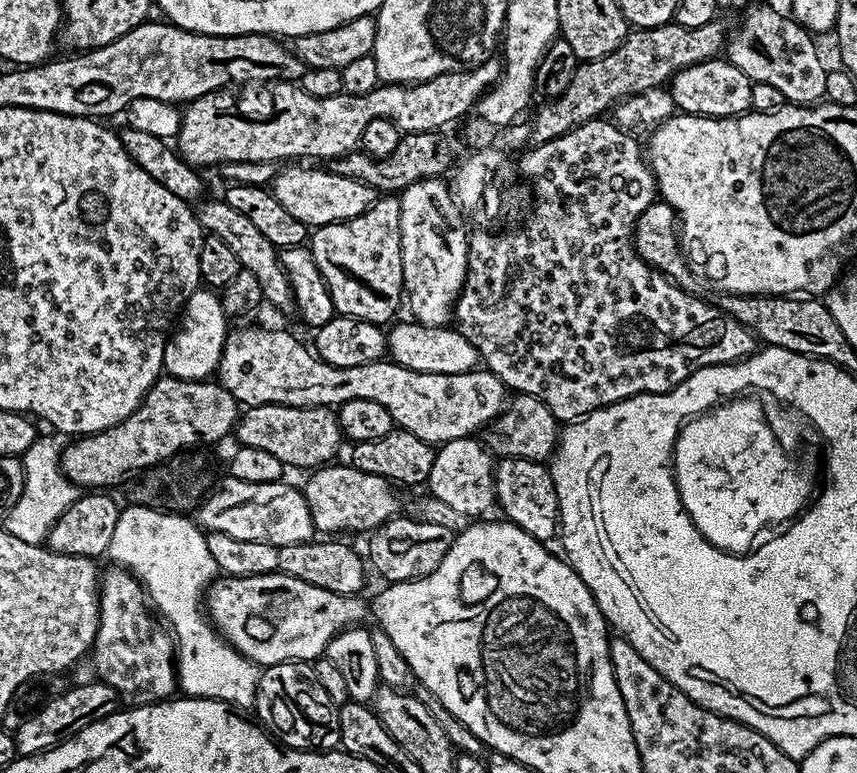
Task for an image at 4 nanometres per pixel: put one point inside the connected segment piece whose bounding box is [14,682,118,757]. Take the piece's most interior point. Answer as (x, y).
(57, 720)

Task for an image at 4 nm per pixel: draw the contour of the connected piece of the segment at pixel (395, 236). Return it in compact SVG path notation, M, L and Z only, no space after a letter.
M388 194L377 199L376 203L358 214L358 218L350 218L337 224L324 224L315 229L310 236L310 247L314 262L330 290L333 309L339 315L381 326L393 319L391 316L395 314L399 304L401 307L402 297L405 295L400 245L400 202L395 195Z

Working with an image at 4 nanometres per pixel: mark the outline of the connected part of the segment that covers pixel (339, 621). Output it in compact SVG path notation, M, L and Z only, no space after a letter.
M282 571L267 572L266 574L254 574L253 576L224 576L217 578L208 585L206 593L206 615L214 625L217 632L236 649L240 655L248 660L253 660L257 666L267 666L270 664L282 664L285 660L295 660L297 662L315 662L327 653L330 638L334 638L344 628L350 628L361 623L364 616L364 608L360 605L359 595L343 596L330 590L322 590L322 586L314 586L310 582L302 582L302 578L288 576Z

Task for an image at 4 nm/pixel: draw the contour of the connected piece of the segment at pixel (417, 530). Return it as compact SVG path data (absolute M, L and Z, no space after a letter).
M400 514L379 528L372 529L367 537L366 556L371 567L372 564L376 567L377 574L385 576L385 581L416 580L419 576L430 575L440 565L442 558L446 558L453 539L453 532L446 530L446 526L434 526L434 522L421 518L407 520L404 514Z

